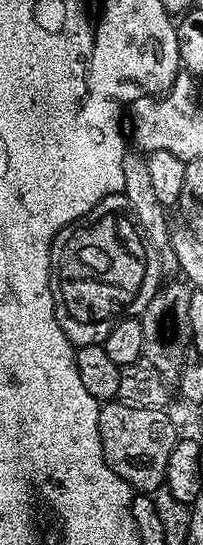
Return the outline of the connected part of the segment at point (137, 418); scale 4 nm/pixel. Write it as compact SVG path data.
M117 401L103 403L98 408L98 428L102 452L108 465L125 483L138 493L153 493L166 482L168 453L180 438L165 410L132 409Z

